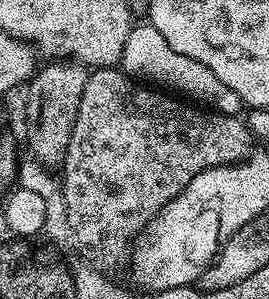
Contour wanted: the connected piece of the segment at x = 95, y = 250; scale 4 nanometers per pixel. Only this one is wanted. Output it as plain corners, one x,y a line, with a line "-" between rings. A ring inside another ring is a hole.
118,68
95,69
84,84
84,96
64,163
63,200
76,240
76,252
103,272
111,272
121,262
123,265
138,235
200,171
241,162
252,152
250,142
250,128
241,117
207,112
187,104
181,97
151,88

